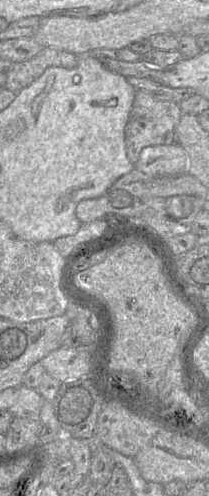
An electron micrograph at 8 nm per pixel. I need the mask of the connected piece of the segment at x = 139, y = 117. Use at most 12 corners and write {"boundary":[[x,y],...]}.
{"boundary":[[137,90],[125,128],[130,162],[164,145],[179,103]]}

